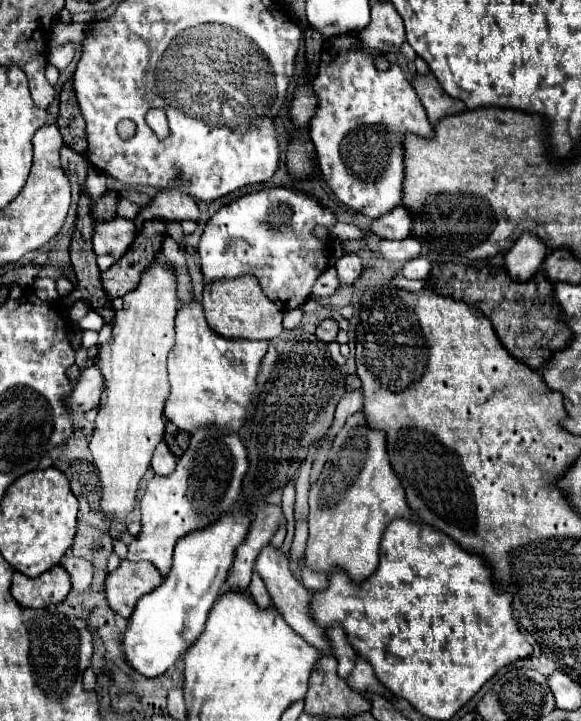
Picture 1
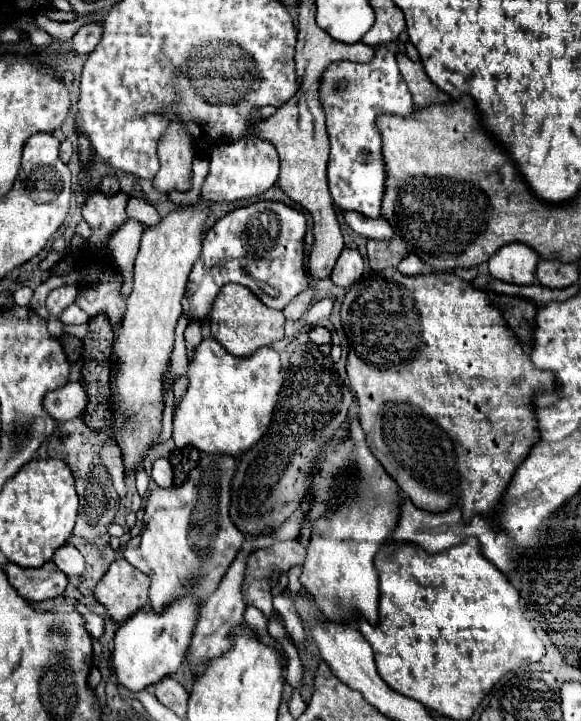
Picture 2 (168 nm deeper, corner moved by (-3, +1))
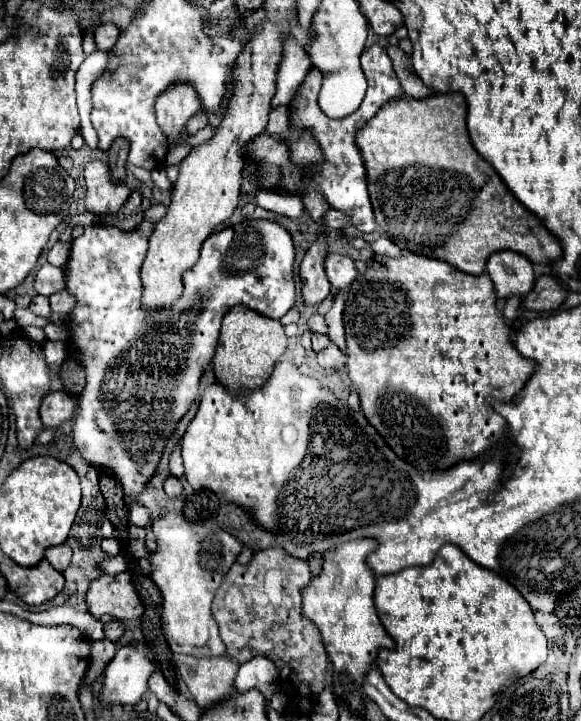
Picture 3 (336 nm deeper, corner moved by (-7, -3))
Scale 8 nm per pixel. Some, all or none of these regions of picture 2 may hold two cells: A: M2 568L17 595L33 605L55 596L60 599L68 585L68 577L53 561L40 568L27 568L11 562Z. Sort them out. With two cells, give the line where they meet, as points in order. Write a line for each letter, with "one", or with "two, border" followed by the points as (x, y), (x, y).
A: one

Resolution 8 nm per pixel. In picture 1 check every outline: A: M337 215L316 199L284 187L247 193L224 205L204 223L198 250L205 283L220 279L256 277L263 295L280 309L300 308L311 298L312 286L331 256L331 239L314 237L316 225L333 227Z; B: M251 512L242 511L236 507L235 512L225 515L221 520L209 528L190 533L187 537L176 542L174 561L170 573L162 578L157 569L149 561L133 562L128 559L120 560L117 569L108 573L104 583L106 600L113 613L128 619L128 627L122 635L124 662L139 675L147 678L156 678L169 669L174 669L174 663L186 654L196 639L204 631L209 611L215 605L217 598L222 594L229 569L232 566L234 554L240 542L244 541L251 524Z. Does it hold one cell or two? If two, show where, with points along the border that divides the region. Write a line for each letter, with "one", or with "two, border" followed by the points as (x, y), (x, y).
A: one
B: two, border (163, 578), (158, 586), (144, 594), (135, 603), (128, 619)

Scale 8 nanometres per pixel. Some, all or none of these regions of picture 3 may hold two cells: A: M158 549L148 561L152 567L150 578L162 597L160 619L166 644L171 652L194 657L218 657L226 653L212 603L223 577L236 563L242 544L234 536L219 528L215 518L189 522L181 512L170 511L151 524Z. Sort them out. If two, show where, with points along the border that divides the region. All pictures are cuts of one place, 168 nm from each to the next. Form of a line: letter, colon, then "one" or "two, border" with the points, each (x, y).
A: one

